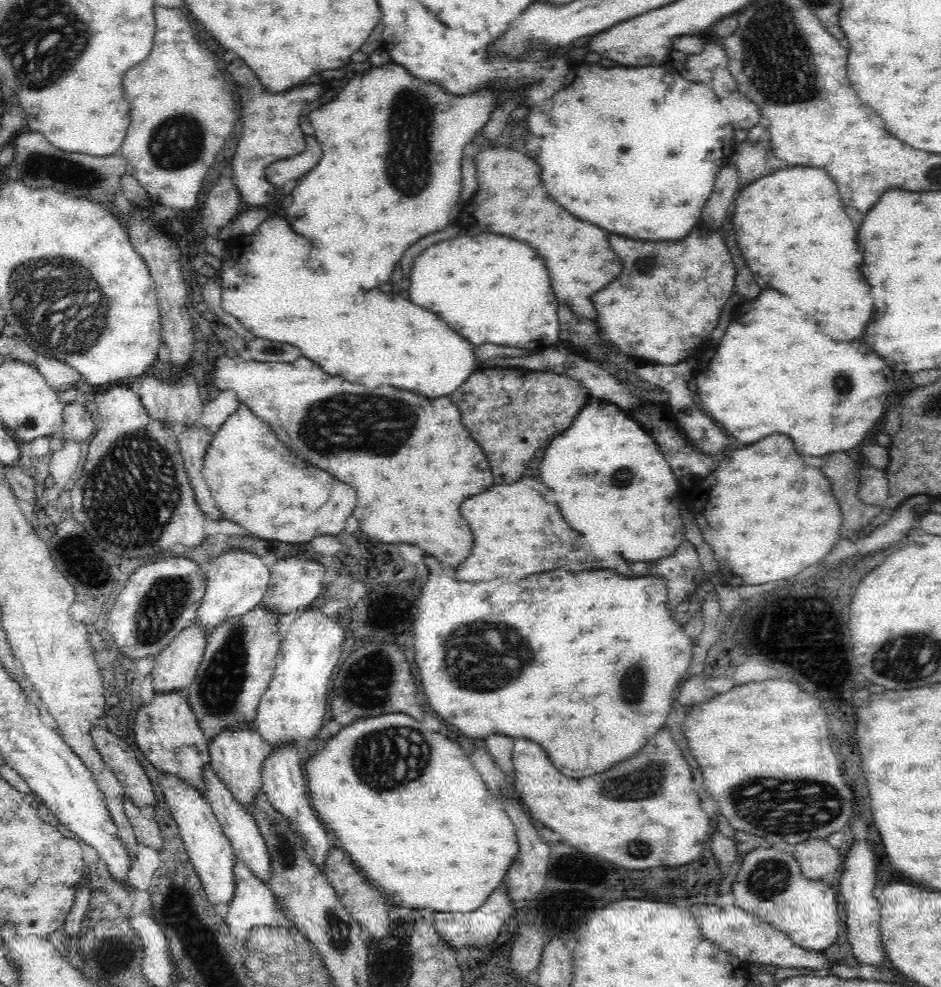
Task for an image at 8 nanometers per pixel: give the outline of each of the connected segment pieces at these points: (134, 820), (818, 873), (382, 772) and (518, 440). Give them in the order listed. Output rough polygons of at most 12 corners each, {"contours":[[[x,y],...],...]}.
{"contours":[[[128,798],[123,807],[137,842],[162,852],[158,823]],[[822,839],[795,844],[802,875],[816,881],[841,863]],[[408,714],[305,768],[398,906],[472,912],[518,852],[466,752]],[[475,370],[449,397],[496,484],[524,476],[540,442],[590,396],[568,376]]]}

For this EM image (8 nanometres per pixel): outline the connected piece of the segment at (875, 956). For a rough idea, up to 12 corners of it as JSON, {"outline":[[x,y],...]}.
{"outline":[[850,844],[838,891],[847,941],[860,965],[887,954],[873,893],[876,856]]}

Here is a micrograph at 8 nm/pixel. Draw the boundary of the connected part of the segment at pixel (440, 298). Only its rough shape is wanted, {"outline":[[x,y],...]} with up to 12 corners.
{"outline":[[496,234],[442,240],[408,294],[474,346],[559,345],[546,264]]}

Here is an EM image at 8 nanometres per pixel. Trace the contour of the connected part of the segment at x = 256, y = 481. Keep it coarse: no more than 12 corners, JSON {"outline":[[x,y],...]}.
{"outline":[[245,402],[203,475],[262,540],[338,534],[356,492],[316,472]]}

